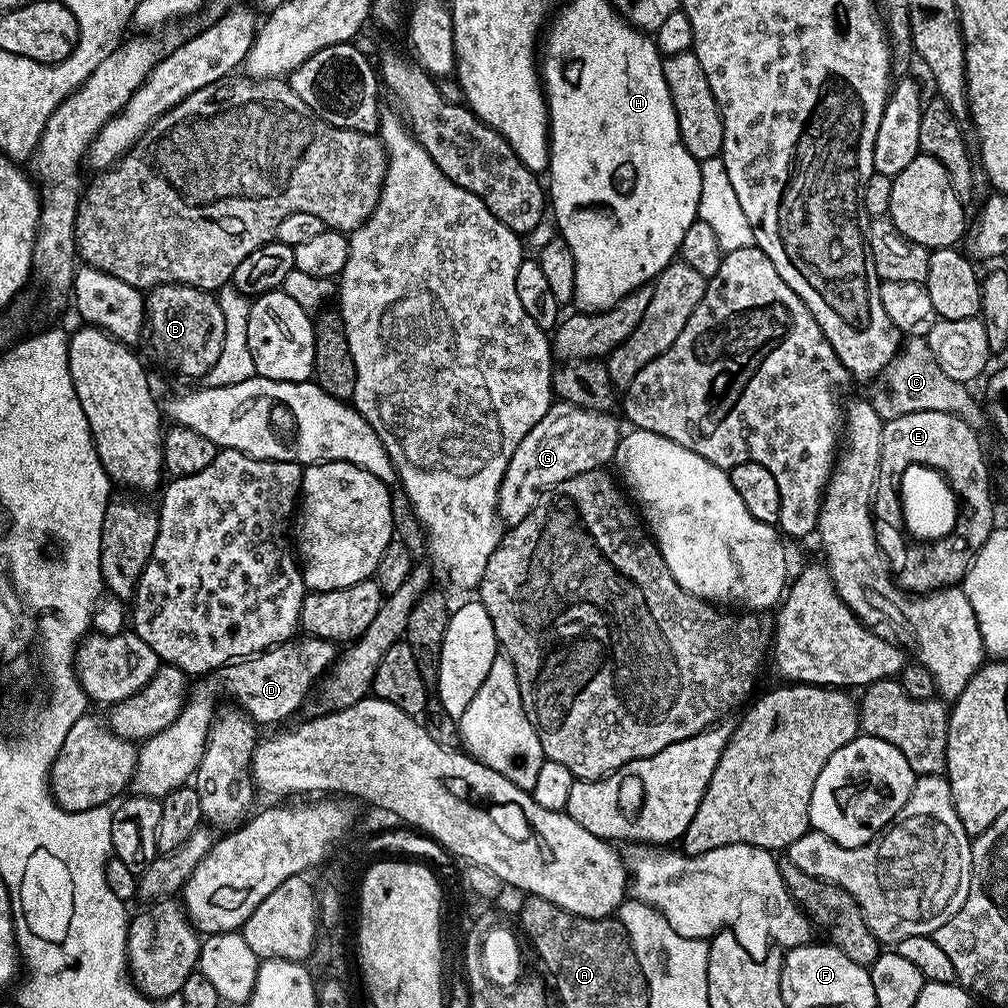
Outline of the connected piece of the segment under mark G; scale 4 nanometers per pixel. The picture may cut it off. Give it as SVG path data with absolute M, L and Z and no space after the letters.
M555 401L538 423L522 438L518 449L514 450L510 462L507 463L506 474L503 475L502 486L499 487L497 512L501 521L510 526L522 522L522 519L530 514L530 510L537 505L543 494L554 485L561 484L578 474L610 464L615 459L617 446L622 439L622 431L620 432L614 417L613 413L588 411L584 407L574 406L572 403Z

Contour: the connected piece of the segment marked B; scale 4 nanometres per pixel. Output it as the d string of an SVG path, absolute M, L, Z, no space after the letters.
M160 284L146 296L146 341L156 360L184 376L207 377L222 354L226 318L219 299L211 292L185 284Z

